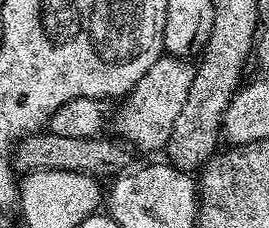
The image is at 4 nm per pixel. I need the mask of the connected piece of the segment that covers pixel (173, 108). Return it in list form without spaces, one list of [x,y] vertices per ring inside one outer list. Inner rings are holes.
[[[163,55],[136,83],[132,92],[126,94],[118,114],[113,114],[112,129],[121,140],[127,141],[135,150],[165,150],[168,139],[172,135],[172,123],[176,123],[180,111],[190,94],[195,66],[189,60]]]

